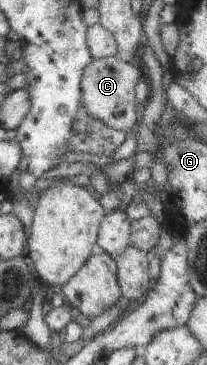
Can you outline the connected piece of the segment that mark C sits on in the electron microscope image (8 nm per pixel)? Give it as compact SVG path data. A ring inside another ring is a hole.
M119 57L93 58L82 72L82 105L86 106L90 116L102 120L106 126L121 132L130 132L141 116L135 90L142 79L146 79L144 68L135 63L128 63Z

